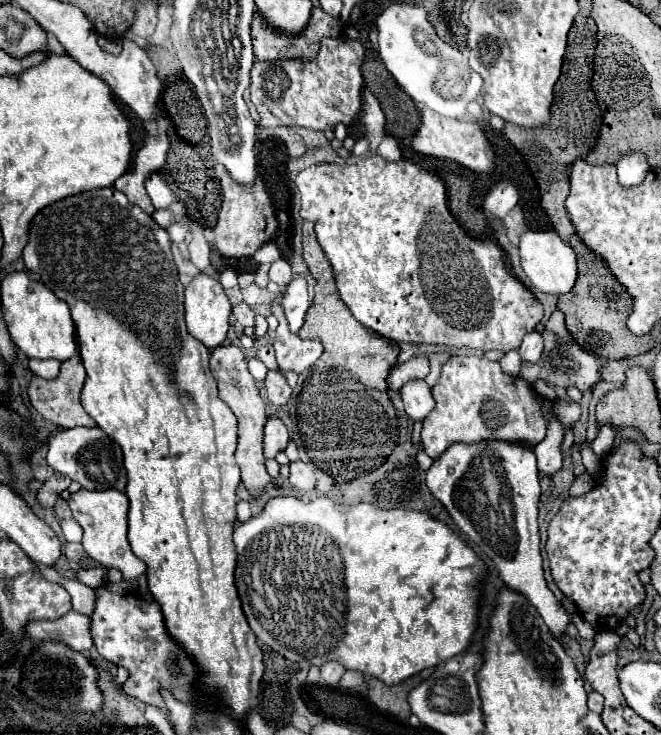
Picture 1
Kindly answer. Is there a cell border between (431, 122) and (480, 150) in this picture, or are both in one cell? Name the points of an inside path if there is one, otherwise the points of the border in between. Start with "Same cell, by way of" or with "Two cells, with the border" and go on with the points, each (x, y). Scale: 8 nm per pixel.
Same cell, by way of (445, 136)

